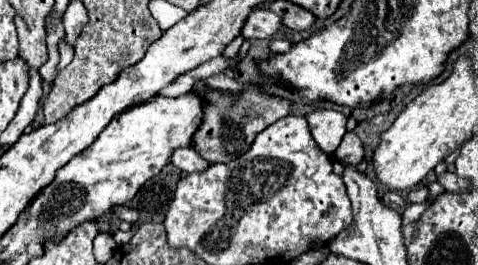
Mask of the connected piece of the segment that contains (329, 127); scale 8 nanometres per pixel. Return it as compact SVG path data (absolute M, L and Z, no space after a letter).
M318 108L306 114L310 132L316 140L316 144L326 152L332 154L336 146L340 144L342 136L346 134L346 116L338 110L328 110L328 108Z

